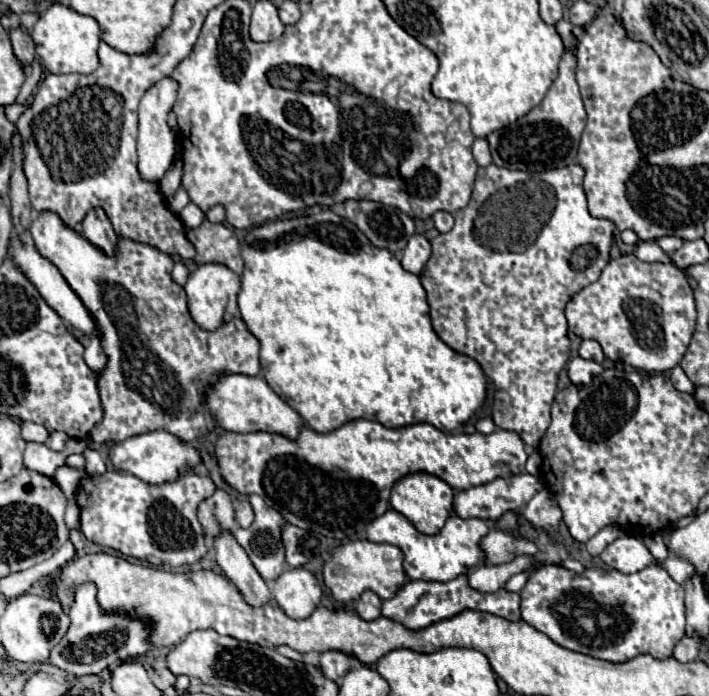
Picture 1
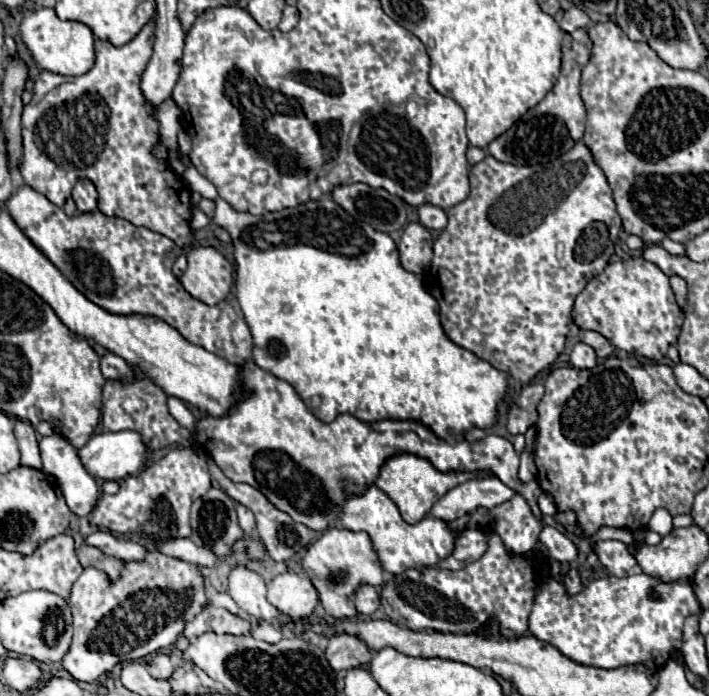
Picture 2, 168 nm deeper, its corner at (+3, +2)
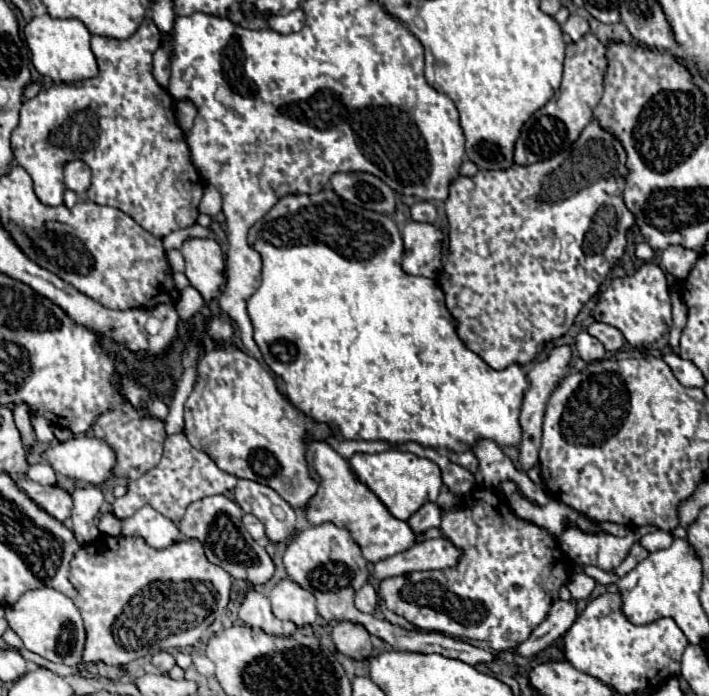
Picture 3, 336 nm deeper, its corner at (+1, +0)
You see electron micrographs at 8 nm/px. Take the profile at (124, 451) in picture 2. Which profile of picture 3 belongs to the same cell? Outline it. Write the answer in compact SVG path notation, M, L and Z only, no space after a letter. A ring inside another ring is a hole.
M80 434L68 442L56 444L44 456L56 474L68 476L80 484L102 484L114 476L114 450L96 436Z

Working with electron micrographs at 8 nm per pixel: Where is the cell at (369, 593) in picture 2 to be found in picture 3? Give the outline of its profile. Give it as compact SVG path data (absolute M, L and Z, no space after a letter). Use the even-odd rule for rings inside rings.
M364 584L364 586L356 592L356 608L358 608L360 612L372 614L372 612L376 610L376 606L378 606L378 594L376 594L374 586L372 586L372 584Z

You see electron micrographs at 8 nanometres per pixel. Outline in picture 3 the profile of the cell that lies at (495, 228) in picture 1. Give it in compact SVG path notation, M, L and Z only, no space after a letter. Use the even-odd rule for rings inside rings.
M590 122L584 132L580 134L580 138L574 142L574 146L570 148L568 154L562 156L554 156L530 166L520 166L520 164L512 164L506 170L480 170L476 176L460 176L452 186L450 186L450 196L444 202L446 208L446 216L450 222L448 228L448 258L444 262L444 272L438 278L438 284L446 296L446 306L448 312L452 314L454 322L456 322L456 332L460 336L460 340L472 350L476 352L482 360L488 362L488 366L492 366L494 370L504 370L512 364L518 366L526 366L530 364L546 346L546 342L562 338L564 334L568 334L570 326L574 324L574 318L578 316L580 308L596 296L600 284L604 282L606 274L612 270L614 260L620 260L626 248L626 232L628 228L634 224L634 216L630 214L630 210L624 206L622 200L622 190L624 190L624 174L626 174L626 152L622 148L622 144L608 134L606 130L602 130L596 122Z

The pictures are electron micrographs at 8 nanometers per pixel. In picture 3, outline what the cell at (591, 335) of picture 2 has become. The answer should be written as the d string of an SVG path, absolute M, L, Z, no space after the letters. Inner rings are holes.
M594 322L594 324L588 326L586 332L590 336L598 338L608 352L618 352L624 346L624 336L614 326L608 326L608 324L602 324L602 322Z

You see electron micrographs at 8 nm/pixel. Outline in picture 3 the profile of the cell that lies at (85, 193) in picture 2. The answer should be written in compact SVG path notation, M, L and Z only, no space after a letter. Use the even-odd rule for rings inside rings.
M80 160L68 162L66 168L64 168L64 182L66 182L66 188L76 192L78 196L84 196L86 190L90 188L90 184L92 184L92 172Z

